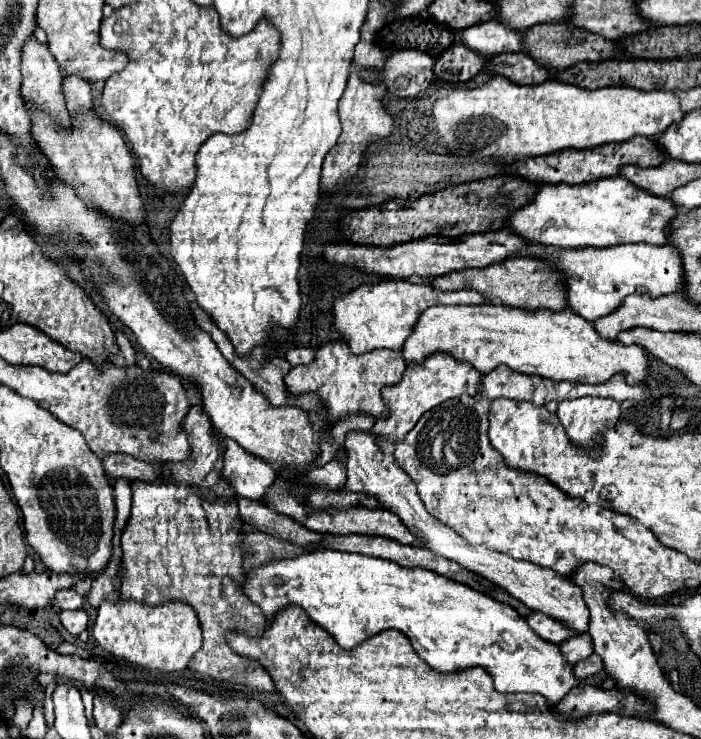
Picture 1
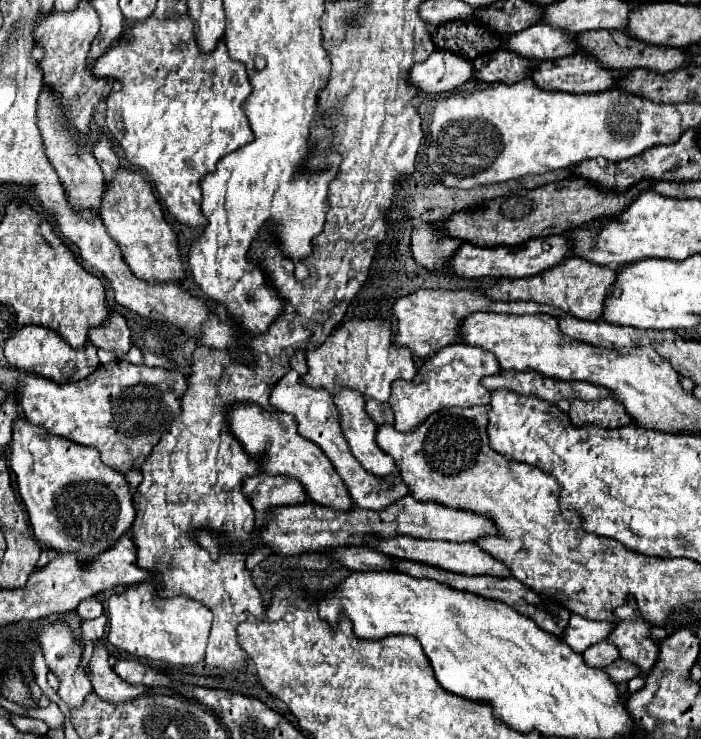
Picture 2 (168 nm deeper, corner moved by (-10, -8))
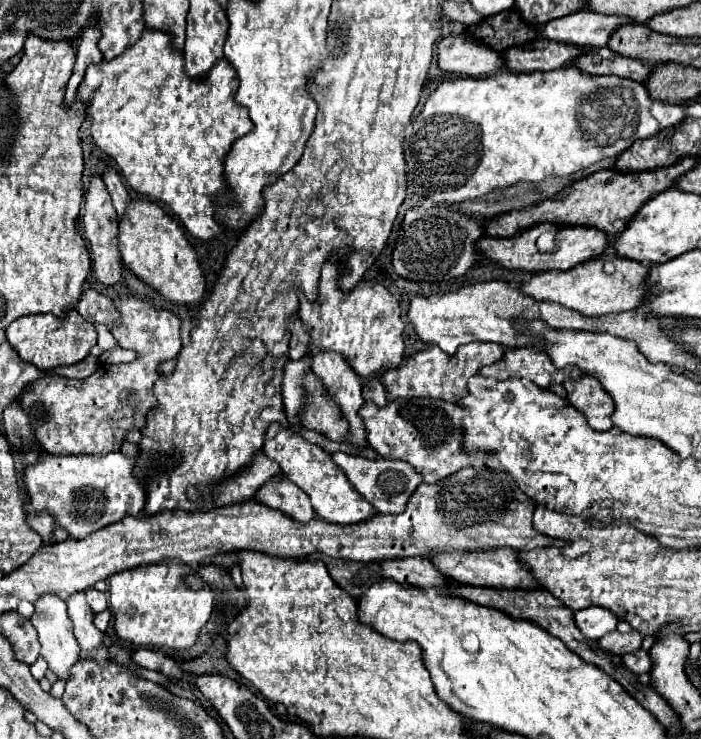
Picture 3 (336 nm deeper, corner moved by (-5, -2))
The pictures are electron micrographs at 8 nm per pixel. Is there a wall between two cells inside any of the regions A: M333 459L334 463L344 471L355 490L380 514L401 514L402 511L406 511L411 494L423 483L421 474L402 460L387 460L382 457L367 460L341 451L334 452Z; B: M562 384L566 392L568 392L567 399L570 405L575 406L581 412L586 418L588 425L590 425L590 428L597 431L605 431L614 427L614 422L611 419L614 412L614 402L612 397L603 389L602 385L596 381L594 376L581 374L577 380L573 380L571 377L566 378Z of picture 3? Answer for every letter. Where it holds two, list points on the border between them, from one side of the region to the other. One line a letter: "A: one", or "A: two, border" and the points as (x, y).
A: one
B: one

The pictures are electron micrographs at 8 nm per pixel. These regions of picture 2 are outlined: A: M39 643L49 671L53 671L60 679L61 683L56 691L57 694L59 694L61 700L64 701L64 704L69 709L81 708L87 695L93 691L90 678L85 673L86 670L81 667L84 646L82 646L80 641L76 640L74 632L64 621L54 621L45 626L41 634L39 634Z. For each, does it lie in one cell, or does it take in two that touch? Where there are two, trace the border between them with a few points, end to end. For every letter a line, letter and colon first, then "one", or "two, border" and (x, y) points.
A: one

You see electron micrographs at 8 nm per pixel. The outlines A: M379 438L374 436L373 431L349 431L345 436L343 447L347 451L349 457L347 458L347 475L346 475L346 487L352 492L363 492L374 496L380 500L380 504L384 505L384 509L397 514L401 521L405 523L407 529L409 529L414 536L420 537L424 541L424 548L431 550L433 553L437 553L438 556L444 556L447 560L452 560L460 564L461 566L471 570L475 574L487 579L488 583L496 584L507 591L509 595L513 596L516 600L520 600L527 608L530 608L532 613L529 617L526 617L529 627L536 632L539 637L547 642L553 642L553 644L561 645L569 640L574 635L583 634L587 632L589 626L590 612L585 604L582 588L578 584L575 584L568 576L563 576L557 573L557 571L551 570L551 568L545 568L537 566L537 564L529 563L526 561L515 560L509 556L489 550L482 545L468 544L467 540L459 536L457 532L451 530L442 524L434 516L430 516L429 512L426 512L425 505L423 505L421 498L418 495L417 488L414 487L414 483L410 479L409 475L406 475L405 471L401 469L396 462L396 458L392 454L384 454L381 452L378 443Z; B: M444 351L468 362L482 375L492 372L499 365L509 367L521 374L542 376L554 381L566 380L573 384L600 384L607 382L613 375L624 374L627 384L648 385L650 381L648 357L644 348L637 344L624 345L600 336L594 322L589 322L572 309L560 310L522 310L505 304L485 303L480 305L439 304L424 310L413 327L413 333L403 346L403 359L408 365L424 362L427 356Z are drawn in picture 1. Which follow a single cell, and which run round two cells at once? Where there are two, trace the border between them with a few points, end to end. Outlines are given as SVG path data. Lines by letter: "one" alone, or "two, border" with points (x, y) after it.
A: two, border (532, 611), (542, 611), (558, 619), (574, 634)
B: one

